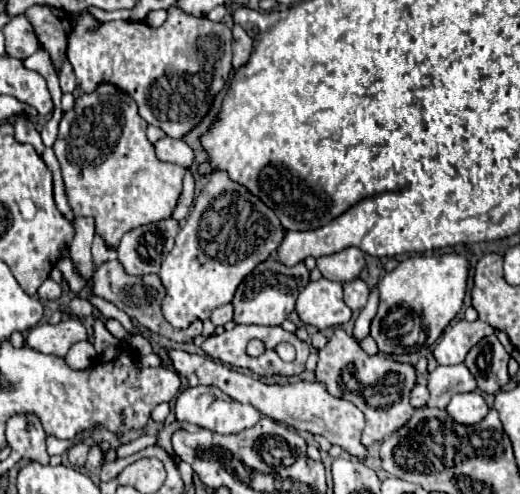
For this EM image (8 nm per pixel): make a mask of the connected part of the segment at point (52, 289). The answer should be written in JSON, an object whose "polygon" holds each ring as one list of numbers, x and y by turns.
{"polygon":[[45,279,37,293,39,293,39,297,45,297,45,299,57,299,57,297,61,297,61,287,53,279]]}

